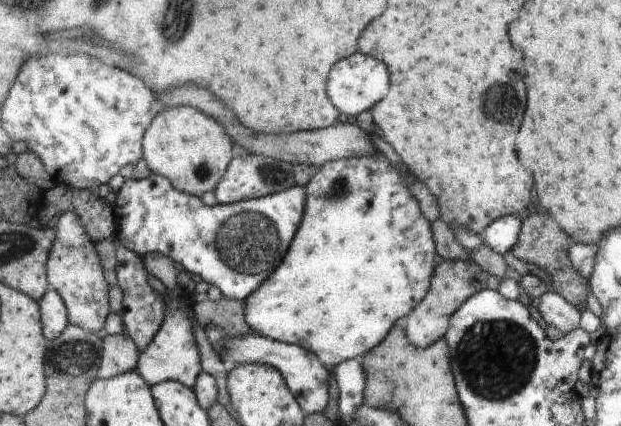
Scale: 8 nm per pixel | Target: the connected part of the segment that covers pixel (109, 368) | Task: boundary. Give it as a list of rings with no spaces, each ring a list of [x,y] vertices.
[[[107,334],[103,340],[103,353],[99,364],[99,379],[111,378],[138,367],[139,351],[127,334]]]

